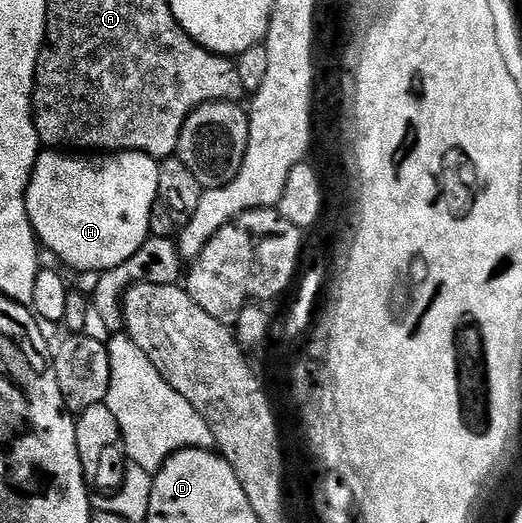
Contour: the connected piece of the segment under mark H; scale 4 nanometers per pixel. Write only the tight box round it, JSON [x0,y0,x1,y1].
[26,148,159,272]

